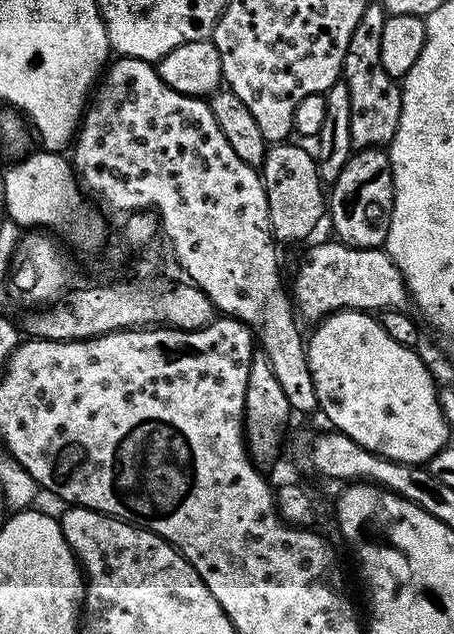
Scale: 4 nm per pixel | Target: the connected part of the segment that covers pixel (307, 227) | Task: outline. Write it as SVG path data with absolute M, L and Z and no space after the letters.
M287 140L284 142L280 142L274 145L271 145L269 149L266 151L266 159L262 161L260 167L260 173L262 176L262 183L264 184L264 188L266 189L266 195L268 196L268 216L270 217L270 228L275 239L278 238L306 238L310 233L313 232L314 229L318 226L318 221L323 221L324 215L328 210L328 198L324 193L324 183L320 176L320 172L318 171L318 160L317 157L313 153L310 154L305 150L302 146L293 146L293 141Z

